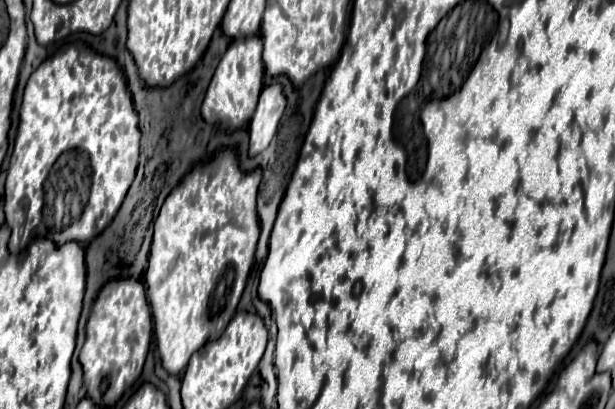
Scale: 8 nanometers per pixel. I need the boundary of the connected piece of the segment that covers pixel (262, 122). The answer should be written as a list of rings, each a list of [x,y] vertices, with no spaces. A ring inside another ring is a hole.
[[[275,83],[265,87],[259,97],[255,115],[249,123],[249,137],[251,137],[249,157],[255,157],[269,147],[271,139],[277,133],[283,111],[285,111],[285,95],[281,91],[281,85]]]

